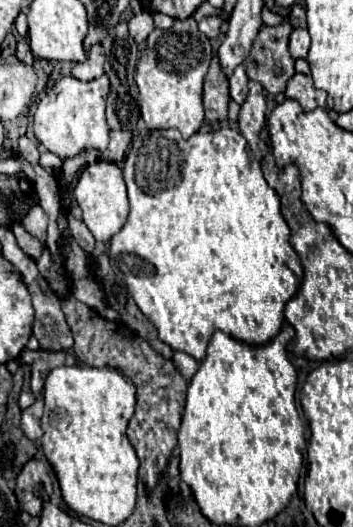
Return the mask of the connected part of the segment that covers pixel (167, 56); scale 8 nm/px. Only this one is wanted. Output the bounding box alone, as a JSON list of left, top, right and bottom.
[134,17,212,139]

